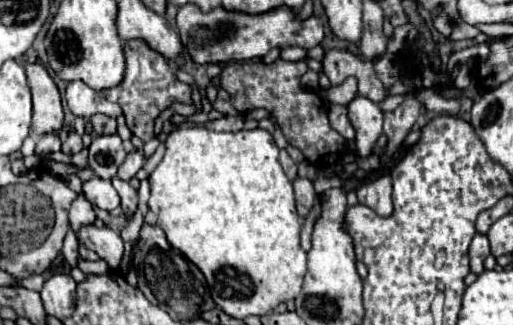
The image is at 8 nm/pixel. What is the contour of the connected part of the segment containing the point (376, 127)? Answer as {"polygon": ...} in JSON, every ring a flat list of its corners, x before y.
{"polygon":[[357,96,349,106,349,120,355,128,355,146,357,146,357,154,361,158,367,158,373,154,375,144,379,140,379,136,383,134,383,112,381,108,363,98]]}

